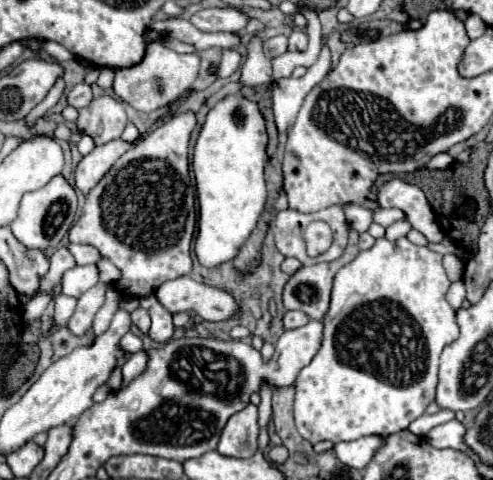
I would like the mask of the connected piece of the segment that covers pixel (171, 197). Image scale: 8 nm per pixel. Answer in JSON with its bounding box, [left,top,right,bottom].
[70,111,197,299]

